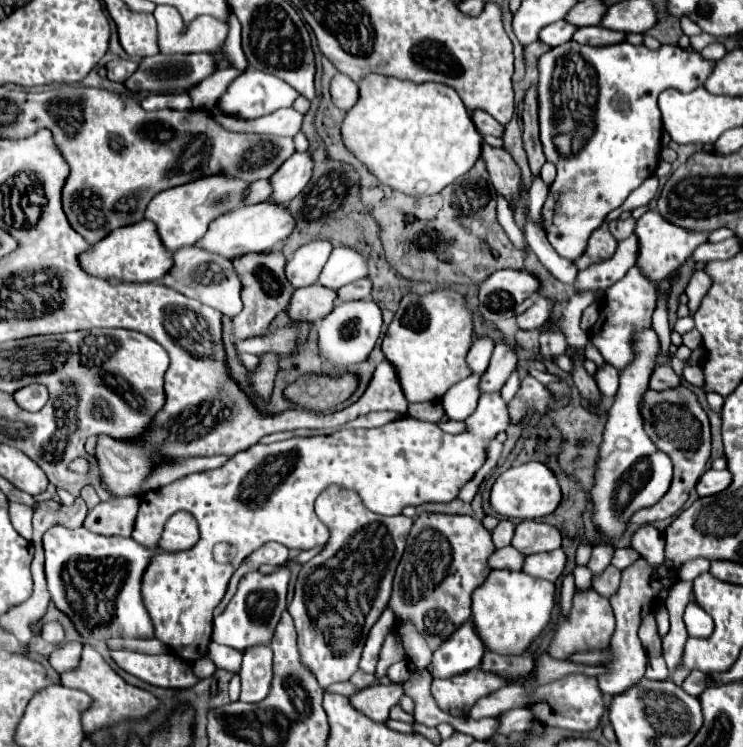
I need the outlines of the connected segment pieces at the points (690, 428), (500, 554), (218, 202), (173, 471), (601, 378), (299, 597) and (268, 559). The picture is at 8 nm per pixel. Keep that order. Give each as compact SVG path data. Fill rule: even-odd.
M680 385L680 387L668 389L668 391L648 389L640 403L640 415L644 421L644 429L648 431L652 441L656 441L656 447L660 451L668 453L668 457L672 459L674 477L672 477L672 485L670 485L668 493L662 497L662 501L658 501L650 509L640 509L638 513L634 513L634 517L630 517L630 521L636 525L674 517L674 513L678 513L682 509L682 505L686 503L698 477L706 471L706 463L710 459L710 423L708 423L706 413L702 411L702 405L700 405L696 393L690 391L688 387Z
M512 545L508 547L502 547L502 549L496 549L492 555L490 555L490 567L492 569L510 569L510 571L520 571L522 569L522 561L524 561L524 555L514 549Z
M222 175L202 177L198 181L158 193L146 207L144 217L156 225L162 245L168 251L176 251L180 247L194 245L198 239L202 239L212 219L240 207L246 187L248 187L246 181L240 181L234 177L222 177Z
M214 455L214 457L194 457L194 459L186 459L186 461L176 461L176 463L164 463L148 477L144 489L150 491L150 489L164 487L184 475L190 475L196 471L206 471L206 469L216 469L216 467L224 465L226 461L228 461L226 455Z
M600 365L594 379L598 383L598 389L602 395L606 397L614 397L616 391L618 391L618 377L620 377L620 371L614 369L612 365Z
M336 485L328 487L316 499L316 515L330 529L330 541L316 557L312 557L308 563L302 565L294 585L294 599L288 605L288 613L292 615L296 633L298 633L300 663L308 671L312 671L312 675L318 679L322 687L328 687L330 683L336 683L336 681L348 681L352 673L358 669L360 653L368 637L368 631L378 621L380 613L390 601L392 579L394 579L398 561L404 553L412 519L404 515L378 517L376 513L370 513L370 509L362 505L356 493L340 489Z
M270 543L270 545L262 545L262 549L254 551L242 565L238 568L238 571L234 573L230 585L228 585L228 591L224 595L224 599L220 601L220 605L214 609L214 615L220 615L224 611L224 607L228 605L228 601L232 599L232 595L236 593L236 585L238 585L240 578L247 574L249 571L258 569L262 563L270 563L270 565L282 565L288 561L288 549L284 545L278 545L278 543Z

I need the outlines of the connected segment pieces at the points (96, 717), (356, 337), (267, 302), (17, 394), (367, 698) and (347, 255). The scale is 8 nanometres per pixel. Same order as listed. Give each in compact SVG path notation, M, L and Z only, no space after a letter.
M84 643L82 649L82 659L78 663L78 667L74 667L72 671L66 671L62 675L62 685L72 687L72 689L80 689L84 693L92 693L92 705L82 714L82 727L84 731L94 731L98 727L106 727L112 725L120 719L126 717L144 717L148 715L154 707L158 707L158 699L144 691L138 689L134 685L128 685L116 671L112 671L112 667L102 659L102 655L98 651L94 651L88 643Z
M370 299L340 303L318 323L318 351L320 357L332 367L350 367L368 359L382 331L382 313Z
M270 251L270 253L248 253L232 261L240 281L242 281L242 301L244 309L236 317L232 317L232 335L236 341L250 339L250 337L264 337L268 333L270 321L288 307L292 297L292 285L284 277L284 253Z
M34 383L34 385L26 385L14 391L12 397L26 411L40 411L48 401L48 389L42 383Z
M374 683L362 691L358 691L356 695L350 697L350 703L362 711L364 715L368 715L372 721L382 723L384 719L388 719L388 711L392 705L398 703L398 699L402 697L402 685L380 685Z
M336 247L332 249L328 263L324 265L318 283L322 287L340 289L342 285L358 281L362 277L366 277L366 263L362 255L348 247Z

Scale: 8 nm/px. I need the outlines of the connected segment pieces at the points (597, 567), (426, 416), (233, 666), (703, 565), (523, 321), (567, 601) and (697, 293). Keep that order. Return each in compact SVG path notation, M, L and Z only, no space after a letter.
M600 541L594 545L592 549L592 559L588 561L588 567L594 575L598 575L602 569L606 569L610 565L610 559L614 555L616 547L610 541Z
M426 401L426 403L414 403L408 407L408 415L414 419L422 419L422 421L430 421L430 423L438 423L444 415L444 409L438 401Z
M212 643L208 647L208 657L214 661L214 665L218 669L226 669L226 671L232 671L232 673L240 673L240 667L242 667L242 653L238 653L236 649L230 649L226 645L218 645L218 643Z
M702 558L687 561L678 569L678 579L693 581L700 574L709 571L710 561Z
M538 297L528 311L524 311L522 315L516 315L518 329L540 329L548 321L550 309L552 309L552 303L544 297Z
M568 573L562 579L562 615L568 615L572 607L572 595L574 595L574 577L572 573Z
M696 271L696 273L692 275L692 279L690 279L688 287L686 287L690 315L694 315L694 313L696 313L696 309L698 309L698 305L700 305L702 297L704 297L704 295L706 295L706 291L708 291L708 287L710 287L710 277L708 277L706 273L702 273L702 271Z

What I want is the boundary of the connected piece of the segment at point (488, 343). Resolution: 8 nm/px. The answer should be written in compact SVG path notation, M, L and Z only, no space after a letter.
M478 337L472 347L470 347L470 353L466 355L466 363L470 365L472 373L474 375L482 375L490 363L490 355L492 355L492 349L494 349L494 343L490 337Z

